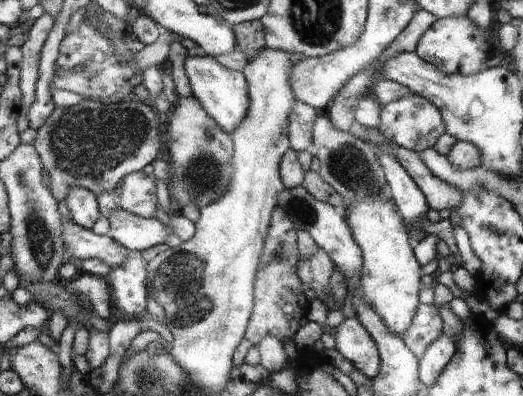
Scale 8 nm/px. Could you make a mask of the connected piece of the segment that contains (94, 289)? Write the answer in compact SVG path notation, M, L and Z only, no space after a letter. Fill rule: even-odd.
M86 274L74 282L66 282L66 286L72 293L79 293L88 298L92 302L96 314L101 318L113 317L114 310L107 280Z

